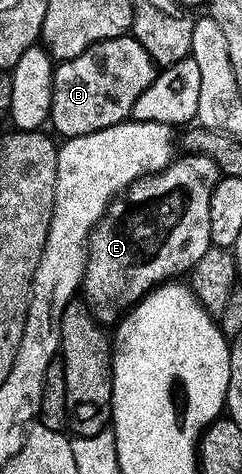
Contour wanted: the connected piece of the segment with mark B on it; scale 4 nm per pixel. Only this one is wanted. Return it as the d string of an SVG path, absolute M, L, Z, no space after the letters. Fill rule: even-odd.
M133 36L112 38L84 50L80 58L61 61L54 69L54 97L49 123L66 140L84 138L127 123L136 102L157 79L158 67Z

